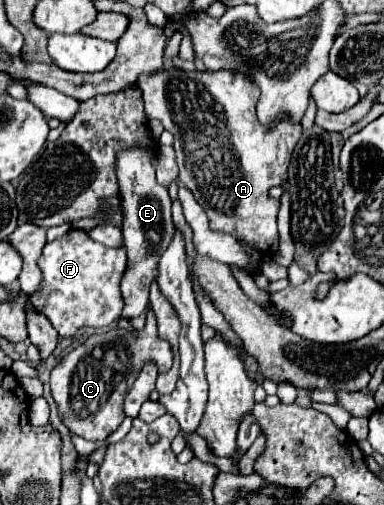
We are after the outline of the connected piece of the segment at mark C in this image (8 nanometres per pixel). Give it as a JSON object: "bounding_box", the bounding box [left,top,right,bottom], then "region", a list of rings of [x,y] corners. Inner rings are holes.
{"bounding_box":[50,307,174,441],"region":[[[148,307],[144,329],[110,329],[106,333],[90,335],[82,345],[72,349],[50,375],[52,395],[58,403],[64,425],[90,441],[106,439],[118,429],[126,419],[124,415],[124,397],[128,395],[132,383],[146,363],[156,363],[158,371],[164,373],[172,367],[174,353],[168,341],[160,339],[156,331],[156,315]]]}

